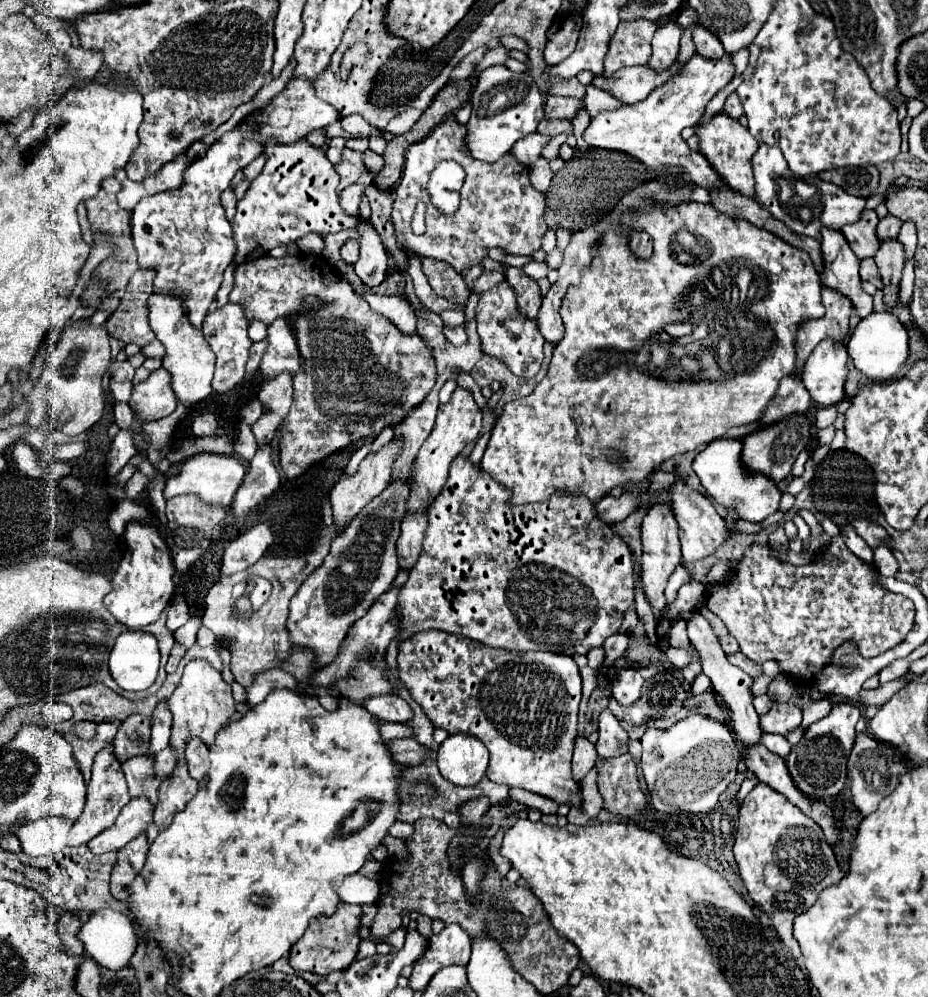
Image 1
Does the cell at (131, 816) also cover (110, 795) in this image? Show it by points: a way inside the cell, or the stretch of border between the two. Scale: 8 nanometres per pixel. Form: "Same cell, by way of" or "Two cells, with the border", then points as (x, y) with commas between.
Two cells, with the border (87, 845), (91, 838), (97, 837), (97, 834), (109, 829), (109, 826), (116, 822), (121, 810), (124, 810), (124, 807), (132, 799)

